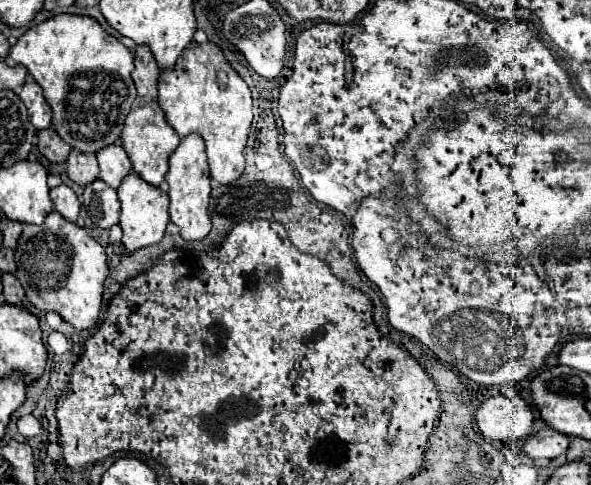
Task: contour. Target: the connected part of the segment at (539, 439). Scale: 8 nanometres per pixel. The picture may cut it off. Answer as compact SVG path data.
M552 428L540 430L536 434L530 434L522 446L522 450L532 458L532 460L540 460L540 458L558 458L562 454L566 454L570 446L570 436L556 432Z

